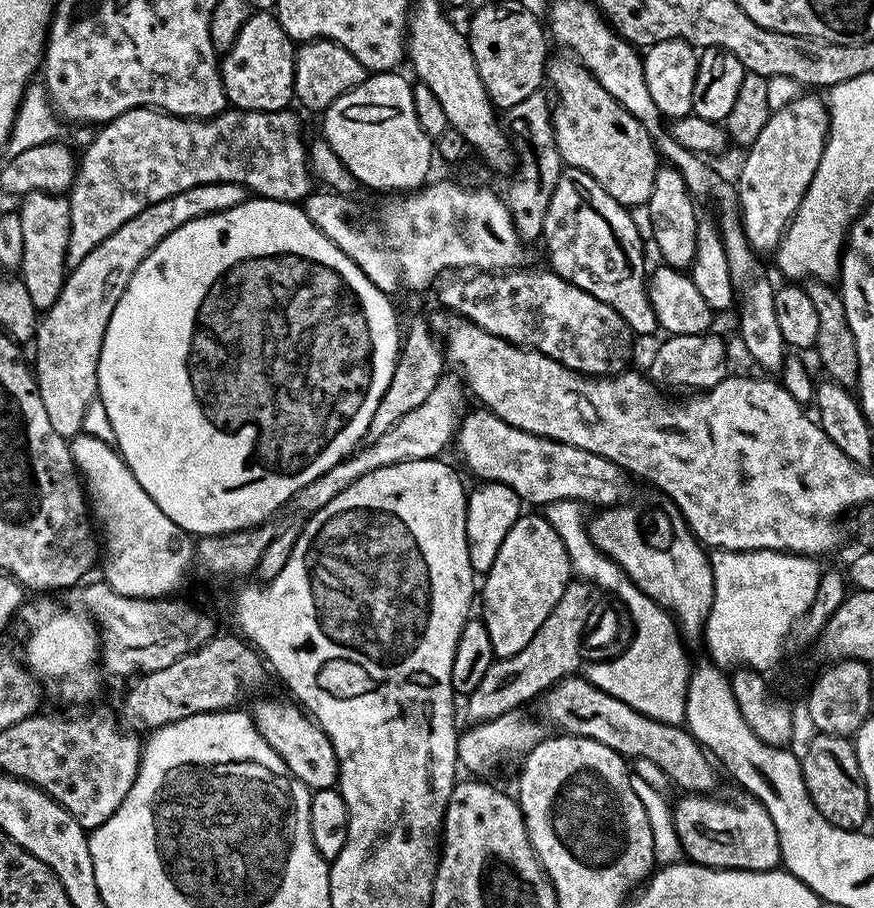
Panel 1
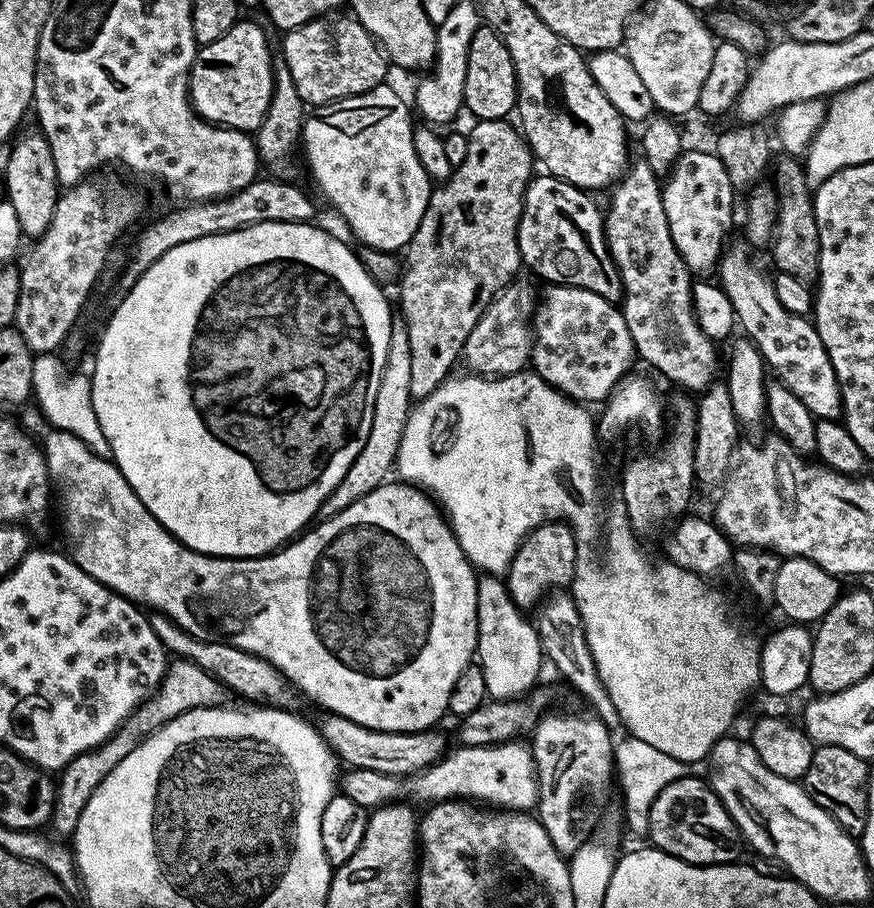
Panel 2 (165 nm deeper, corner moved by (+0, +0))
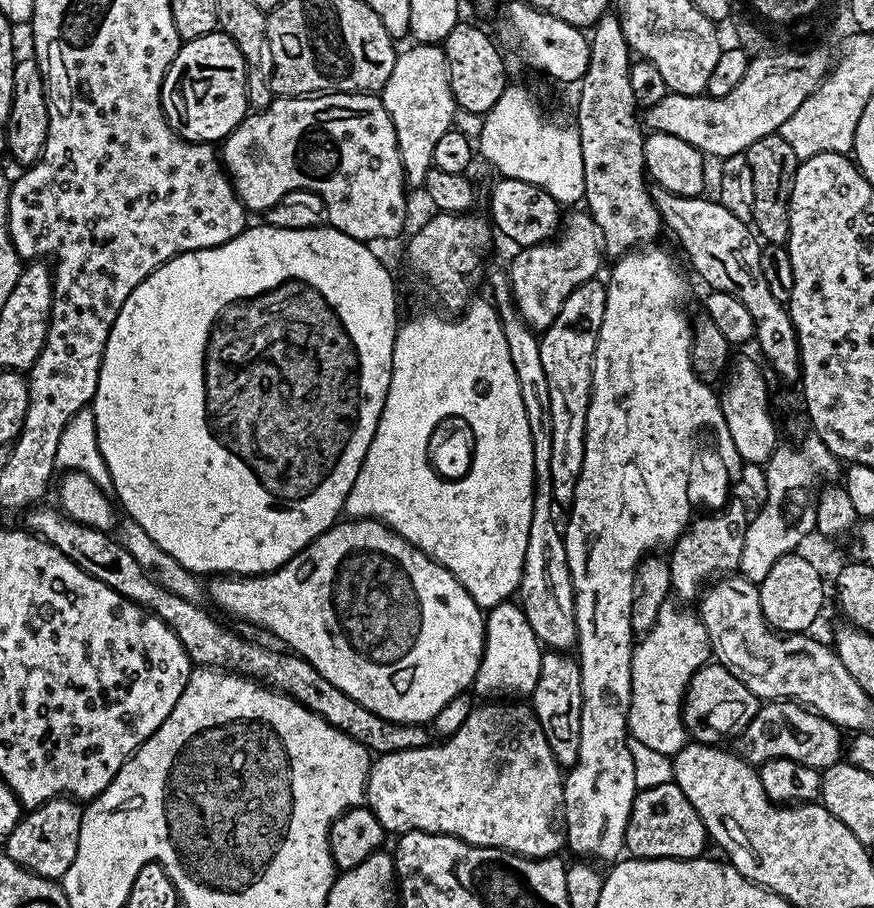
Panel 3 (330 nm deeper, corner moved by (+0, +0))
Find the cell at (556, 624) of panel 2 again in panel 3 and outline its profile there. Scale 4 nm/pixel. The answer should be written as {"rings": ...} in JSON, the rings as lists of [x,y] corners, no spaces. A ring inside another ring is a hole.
{"rings":[[[533,484],[530,533],[527,534],[518,602],[541,645],[553,651],[566,652],[575,647],[577,622],[572,575],[566,562],[563,533],[554,520],[555,508],[553,484]]]}

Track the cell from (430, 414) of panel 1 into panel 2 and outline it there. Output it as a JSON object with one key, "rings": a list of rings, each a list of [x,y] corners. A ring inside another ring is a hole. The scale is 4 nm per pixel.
{"rings":[[[513,279],[489,304],[482,318],[478,318],[474,330],[470,330],[470,338],[466,338],[462,353],[463,363],[468,363],[469,373],[495,378],[523,372],[529,367],[534,335],[530,325],[538,304],[538,292],[520,279]]]}

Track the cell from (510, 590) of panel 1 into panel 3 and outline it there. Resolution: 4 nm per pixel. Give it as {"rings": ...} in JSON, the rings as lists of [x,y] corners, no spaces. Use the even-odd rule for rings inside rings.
{"rings":[[[597,278],[582,282],[562,302],[562,310],[558,310],[558,318],[550,322],[550,326],[543,329],[539,337],[542,369],[546,374],[546,385],[549,387],[550,421],[551,421],[551,449],[550,449],[550,480],[553,484],[553,494],[557,505],[571,505],[578,478],[582,470],[584,457],[584,439],[586,438],[586,414],[588,403],[592,397],[592,355],[598,342],[598,334],[602,330],[602,314],[606,310],[606,294],[608,293],[605,281]]]}

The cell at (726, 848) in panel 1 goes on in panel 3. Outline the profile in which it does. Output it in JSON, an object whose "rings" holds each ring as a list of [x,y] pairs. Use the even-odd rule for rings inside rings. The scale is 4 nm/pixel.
{"rings":[[[675,782],[637,791],[624,839],[624,847],[633,857],[645,860],[695,860],[705,855],[704,840],[706,844],[702,818],[698,818],[698,810],[690,806],[686,794],[682,794]]]}

